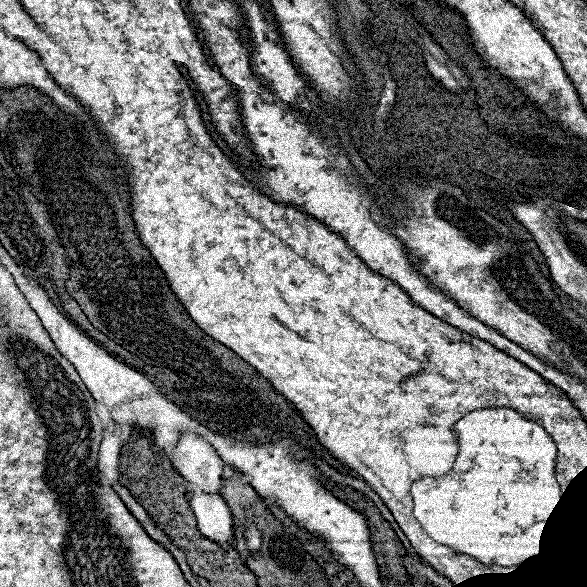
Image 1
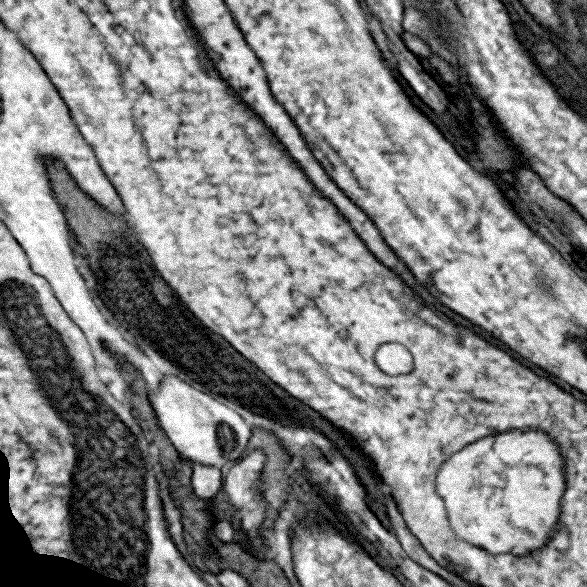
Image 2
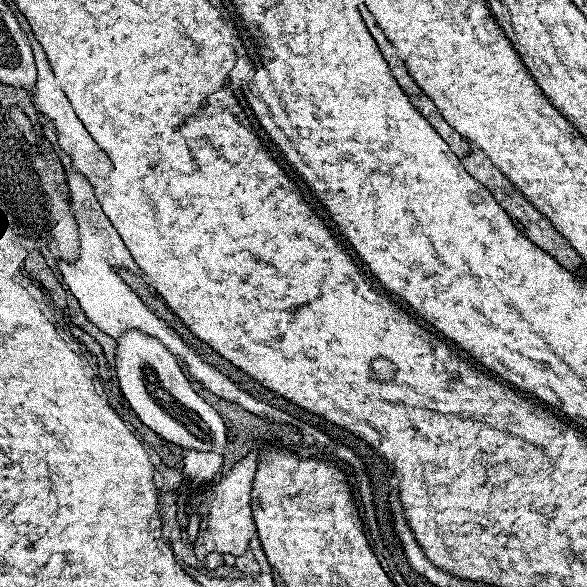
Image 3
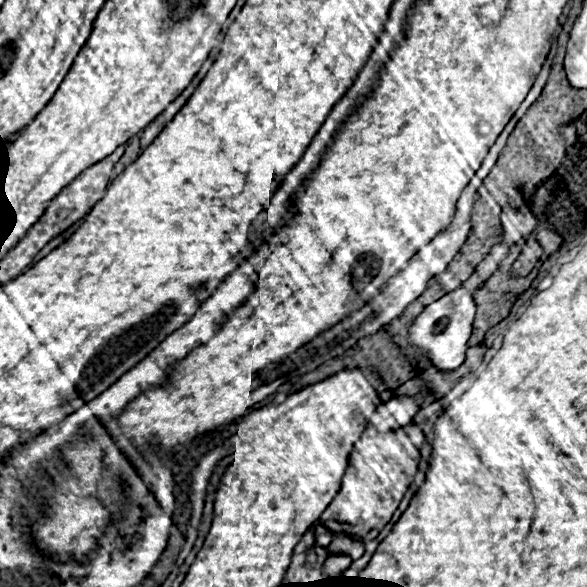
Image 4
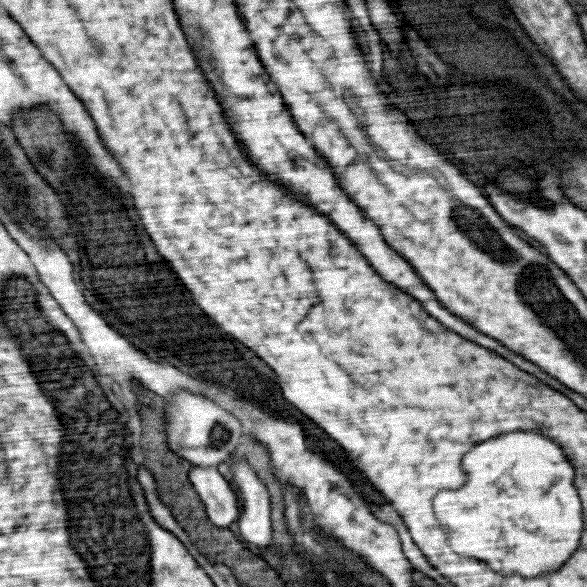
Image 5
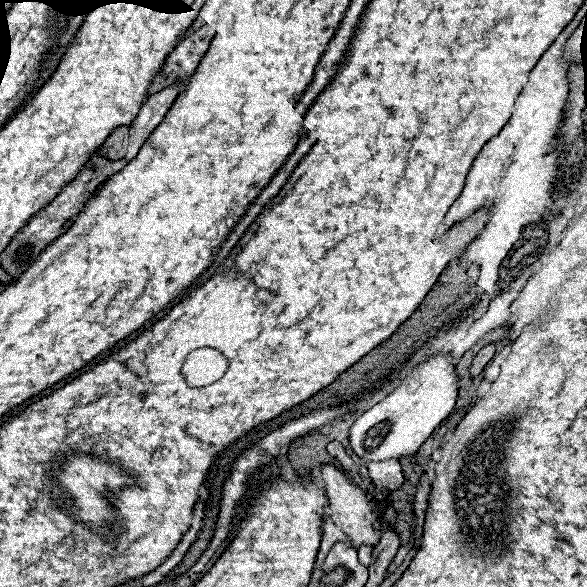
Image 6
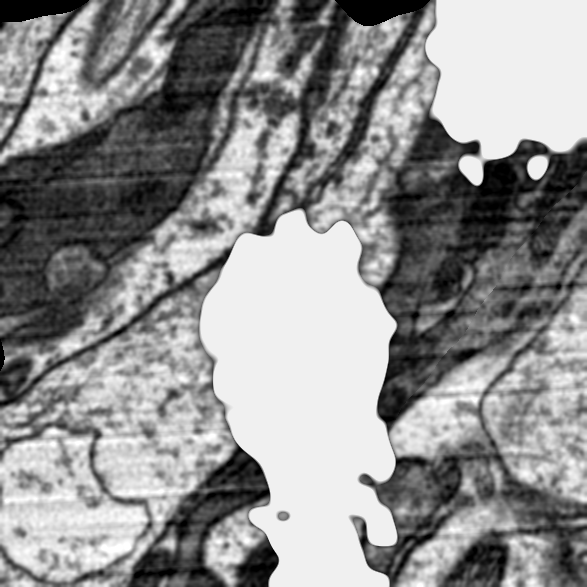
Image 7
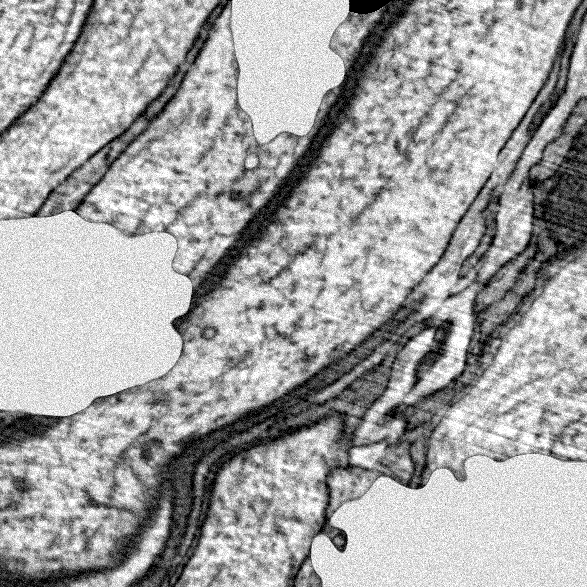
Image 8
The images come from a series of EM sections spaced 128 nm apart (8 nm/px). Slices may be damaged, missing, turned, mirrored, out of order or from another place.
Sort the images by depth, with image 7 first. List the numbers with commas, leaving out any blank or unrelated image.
7, 1, 5, 2, 6, 3, 8, 4

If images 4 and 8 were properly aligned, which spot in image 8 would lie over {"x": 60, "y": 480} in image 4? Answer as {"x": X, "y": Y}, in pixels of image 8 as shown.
{"x": 57, "y": 474}

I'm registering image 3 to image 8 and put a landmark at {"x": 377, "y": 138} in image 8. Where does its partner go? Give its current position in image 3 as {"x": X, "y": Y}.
{"x": 192, "y": 135}

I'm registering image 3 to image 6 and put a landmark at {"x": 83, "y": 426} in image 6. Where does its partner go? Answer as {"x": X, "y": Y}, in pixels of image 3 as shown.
{"x": 501, "y": 428}

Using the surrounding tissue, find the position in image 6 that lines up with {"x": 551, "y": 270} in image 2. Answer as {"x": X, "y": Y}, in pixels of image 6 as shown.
{"x": 45, "y": 278}

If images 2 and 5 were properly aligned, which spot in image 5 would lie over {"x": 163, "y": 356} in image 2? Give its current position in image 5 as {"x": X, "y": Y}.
{"x": 158, "y": 343}

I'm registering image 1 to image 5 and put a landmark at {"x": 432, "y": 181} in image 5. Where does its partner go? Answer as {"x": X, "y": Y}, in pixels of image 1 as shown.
{"x": 408, "y": 163}

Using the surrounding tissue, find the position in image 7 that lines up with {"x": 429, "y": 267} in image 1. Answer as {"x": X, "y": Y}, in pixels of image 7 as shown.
{"x": 130, "y": 283}

